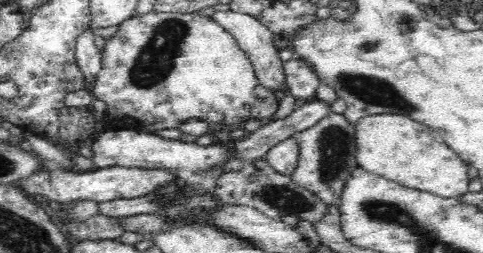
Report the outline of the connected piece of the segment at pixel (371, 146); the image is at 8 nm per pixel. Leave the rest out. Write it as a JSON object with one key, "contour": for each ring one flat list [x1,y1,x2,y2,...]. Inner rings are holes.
{"contour":[[398,113,366,115,355,124,356,161,368,173,439,197,459,197,467,191,467,165,443,144,435,130]]}

